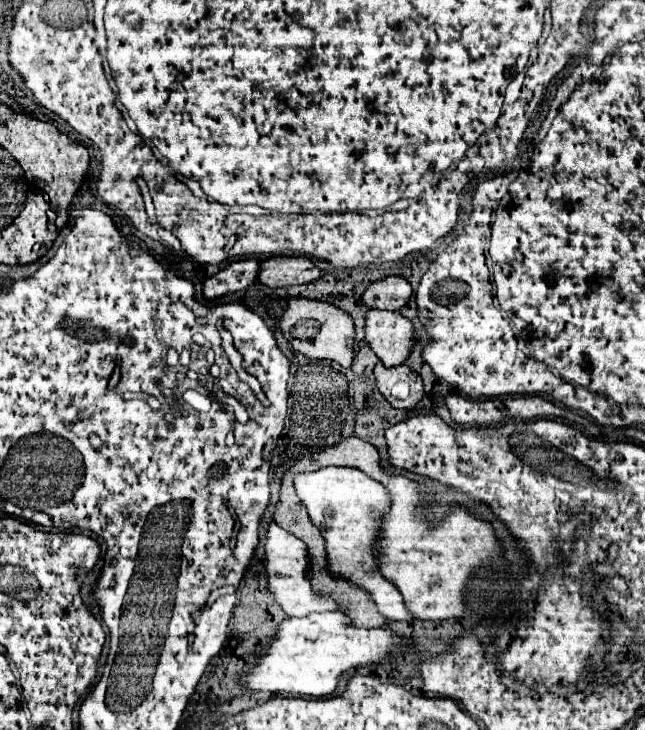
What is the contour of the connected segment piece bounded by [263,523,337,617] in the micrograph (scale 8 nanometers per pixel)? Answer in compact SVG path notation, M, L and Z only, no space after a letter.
M269 523L267 527L263 563L267 571L267 589L287 617L307 617L309 613L323 613L323 611L333 611L333 609L337 611L337 605L329 603L329 599L317 599L317 593L313 593L309 581L305 579L303 571L309 565L309 559L305 555L305 545L301 543L301 539L291 537L285 529L277 527L275 523Z

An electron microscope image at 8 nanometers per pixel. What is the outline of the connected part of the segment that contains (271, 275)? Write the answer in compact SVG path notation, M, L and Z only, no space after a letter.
M269 257L261 259L257 281L271 289L311 283L321 277L321 271L305 257Z

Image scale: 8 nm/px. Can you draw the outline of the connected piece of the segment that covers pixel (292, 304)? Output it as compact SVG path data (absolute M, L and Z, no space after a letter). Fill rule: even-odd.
M295 297L287 301L287 307L279 319L279 329L291 347L309 359L329 359L341 367L349 367L353 361L355 329L351 317L325 301L311 301L305 297Z

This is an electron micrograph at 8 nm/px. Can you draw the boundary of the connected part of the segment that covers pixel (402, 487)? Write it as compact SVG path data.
M347 437L331 447L321 449L321 467L325 465L355 467L371 479L385 483L385 489L391 497L391 509L385 513L379 535L379 571L399 589L409 613L415 619L431 621L467 617L463 589L471 579L471 569L487 565L489 561L501 563L501 549L491 523L475 519L459 505L451 505L451 513L443 521L429 523L425 519L425 509L429 505L421 501L417 483L409 481L407 477L389 477L379 465L377 449L359 437Z

